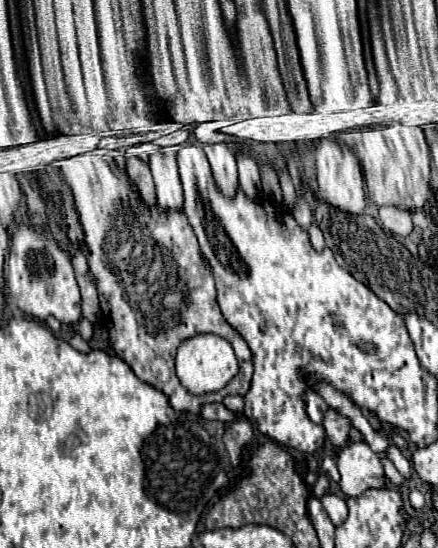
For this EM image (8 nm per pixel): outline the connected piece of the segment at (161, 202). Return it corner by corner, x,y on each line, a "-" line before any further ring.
154,152
150,156
150,170
154,176
157,206
164,210
182,210
184,194
178,176
176,152

